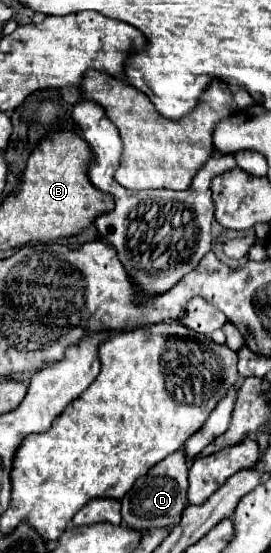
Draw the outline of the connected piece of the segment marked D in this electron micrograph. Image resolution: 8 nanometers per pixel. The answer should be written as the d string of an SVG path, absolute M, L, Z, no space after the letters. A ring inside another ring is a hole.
M177 449L177 453L171 453L163 461L159 461L145 477L141 477L133 489L121 499L123 505L123 521L131 529L141 529L147 531L151 527L173 527L181 519L183 509L189 505L187 501L187 459L185 459L185 449Z

